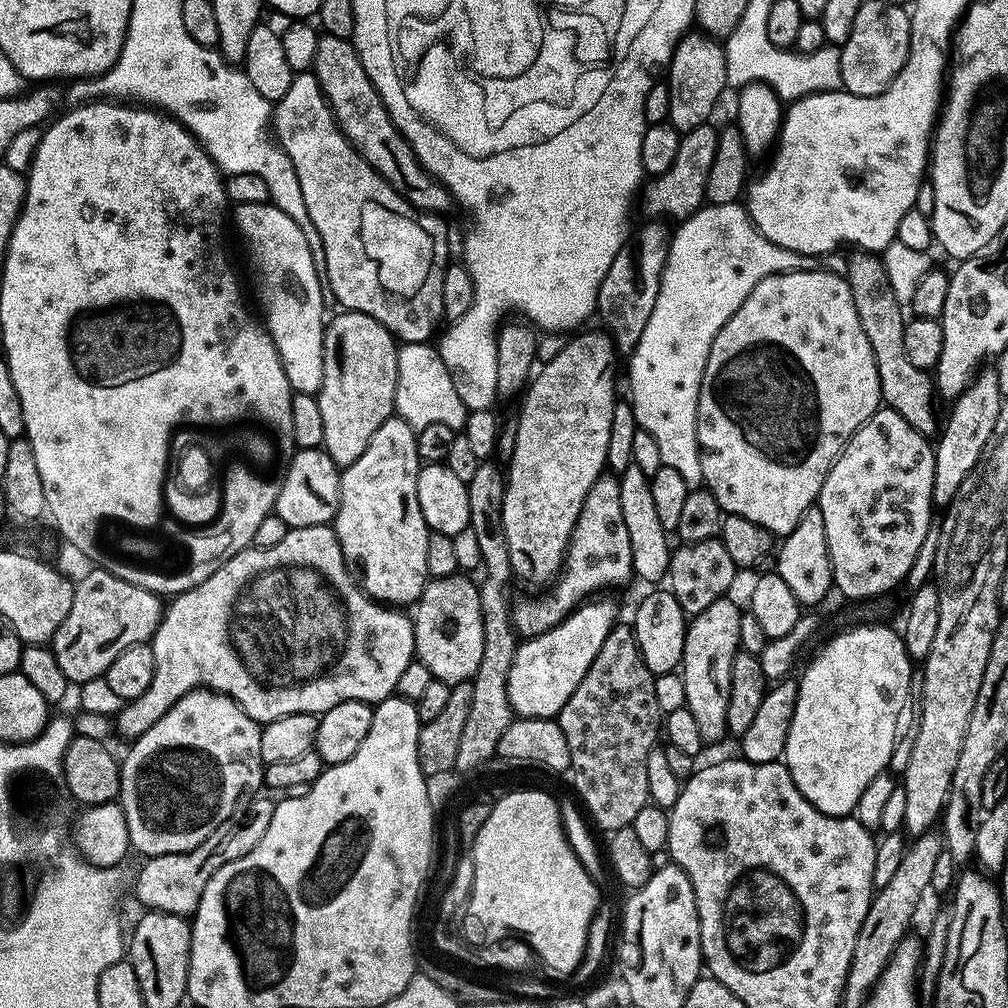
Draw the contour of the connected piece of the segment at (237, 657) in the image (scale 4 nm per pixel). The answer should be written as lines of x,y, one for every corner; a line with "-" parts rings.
326,524
289,528
286,538
282,538
278,546
243,548
237,556
232,556
225,564
218,566
218,570
214,570
210,578
206,578
206,582
198,582
198,586
179,592
177,596
167,601
160,617
160,624
156,628
156,633
152,635
150,643
154,650
154,679
150,682
150,686
146,686
143,694
138,694
138,698
127,701
121,707
124,709
120,712
120,720
118,716
119,735
121,732
126,738
125,741
128,742
146,734
146,730
150,730
150,726
154,726
154,722
158,722
158,718
162,718
166,710
170,710
170,706
178,702
178,698
182,698
187,692
194,691
195,688
210,688
213,692
221,692
223,696
228,696
238,706
242,706
242,710
246,710
250,719
261,726
268,724
271,720
282,718
286,714
310,714
311,712
323,714
326,710
338,706
338,702
347,700
357,700
375,706
395,693
398,677
406,671
406,666
410,666
410,662
416,655
411,615
399,607
381,604
380,601
373,600
364,592
363,588
356,583
355,576
348,571
348,563
344,561
342,546
336,537
335,527

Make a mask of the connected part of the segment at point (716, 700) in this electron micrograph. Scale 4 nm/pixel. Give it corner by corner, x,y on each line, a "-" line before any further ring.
725,598
688,620
682,665
682,675
686,682
686,707
694,714
694,719
698,721
698,734
702,734
706,742
729,735
726,706
730,706
730,670
734,670
734,658
741,651
741,615
742,608
732,598

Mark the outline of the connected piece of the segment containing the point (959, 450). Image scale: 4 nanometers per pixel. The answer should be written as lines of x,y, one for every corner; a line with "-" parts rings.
992,366
977,372
972,385
951,403
952,413
949,414
945,424
943,421
942,431
934,444
936,457
934,458
933,505
947,506
954,498
954,494
958,494
958,486
966,482
970,470
974,470
974,466
982,458
986,442
990,442
990,434
994,434
994,422
998,422
1001,403
1002,393
998,374

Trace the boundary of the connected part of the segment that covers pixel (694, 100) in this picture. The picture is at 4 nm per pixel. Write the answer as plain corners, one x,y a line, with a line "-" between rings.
692,30
681,36
668,61
666,83
670,90
667,123
676,127
681,134
699,124
709,123
711,116
708,115
715,110
728,84
728,54
725,45
703,30

